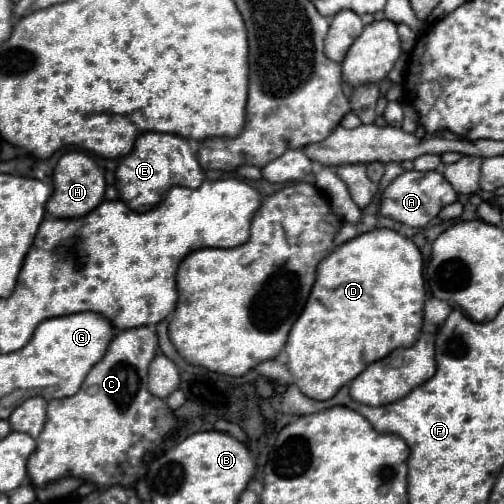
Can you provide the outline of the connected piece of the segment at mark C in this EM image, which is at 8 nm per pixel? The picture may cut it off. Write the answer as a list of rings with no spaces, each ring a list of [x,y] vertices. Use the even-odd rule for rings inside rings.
[[[147,326],[117,332],[105,356],[87,374],[81,390],[69,398],[49,402],[43,434],[37,438],[37,448],[27,462],[27,470],[33,486],[41,488],[47,482],[55,482],[63,476],[79,476],[85,478],[87,482],[93,482],[99,490],[103,490],[115,484],[131,486],[145,474],[147,468],[143,466],[141,458],[147,452],[161,450],[159,442],[163,442],[167,432],[171,432],[177,426],[173,412],[167,408],[165,400],[155,398],[147,390],[147,368],[151,360],[157,356],[157,350],[159,350],[157,332],[149,330]],[[127,474],[129,474],[129,482],[121,482]]]

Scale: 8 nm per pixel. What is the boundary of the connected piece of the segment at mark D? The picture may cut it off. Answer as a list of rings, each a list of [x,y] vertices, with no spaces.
[[[375,228],[345,244],[341,244],[331,256],[327,256],[319,268],[317,278],[307,298],[307,304],[289,332],[285,344],[287,368],[299,390],[313,400],[333,398],[345,384],[357,378],[371,362],[385,358],[391,350],[415,344],[425,306],[425,280],[423,280],[423,256],[415,242],[389,228]]]

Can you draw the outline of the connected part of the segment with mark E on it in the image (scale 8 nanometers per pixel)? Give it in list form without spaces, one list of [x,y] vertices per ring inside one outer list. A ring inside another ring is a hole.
[[[147,132],[141,134],[135,142],[131,154],[121,158],[117,168],[115,188],[119,190],[119,198],[131,206],[131,210],[147,212],[151,206],[157,206],[169,188],[185,186],[185,188],[199,188],[205,180],[203,168],[199,166],[195,154],[191,152],[185,138],[177,134],[161,134],[161,132]]]

